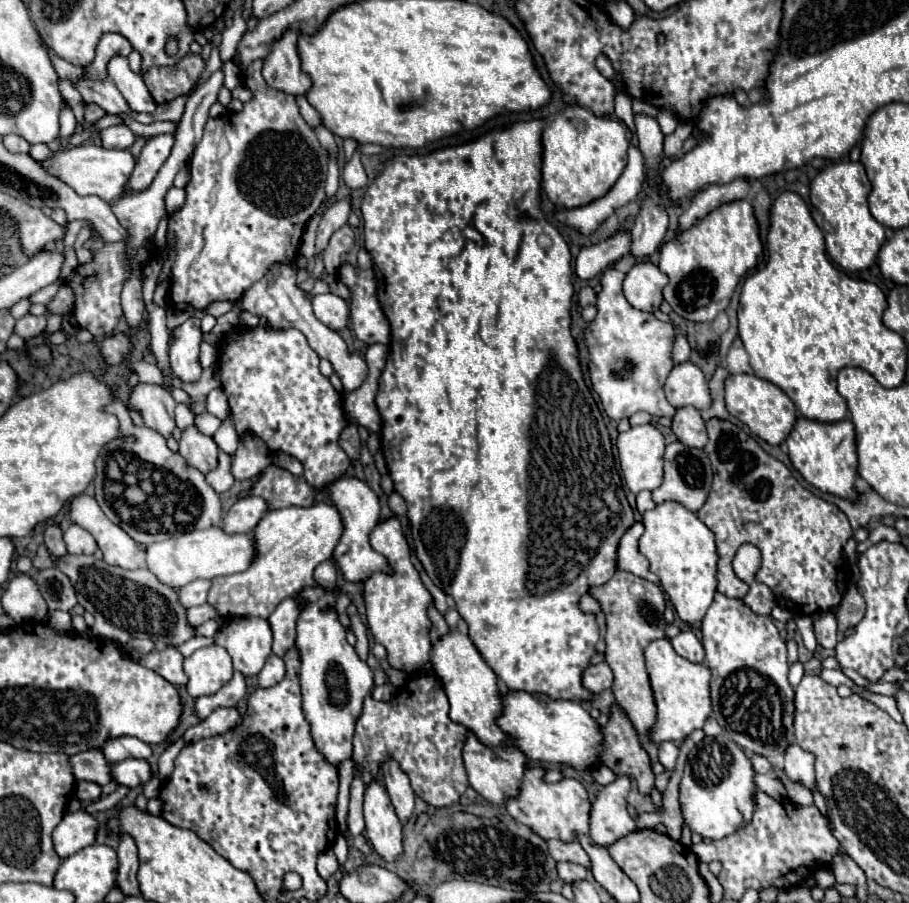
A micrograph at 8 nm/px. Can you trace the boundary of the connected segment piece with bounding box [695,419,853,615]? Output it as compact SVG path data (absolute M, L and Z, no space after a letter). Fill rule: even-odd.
M727 419L707 421L709 441L703 447L713 465L713 485L705 505L695 513L713 533L717 543L717 591L743 599L749 585L733 573L733 557L745 543L761 551L761 567L755 581L765 583L783 609L795 615L813 615L841 603L847 577L841 567L841 551L853 535L845 513L807 491L793 473Z

